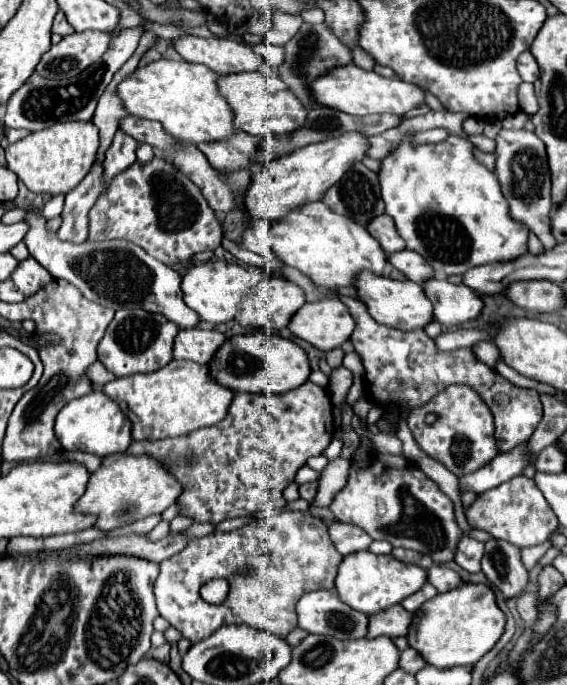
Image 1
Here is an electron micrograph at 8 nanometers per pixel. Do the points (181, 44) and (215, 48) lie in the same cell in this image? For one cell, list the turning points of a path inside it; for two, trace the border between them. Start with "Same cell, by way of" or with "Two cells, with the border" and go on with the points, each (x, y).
Same cell, by way of (195, 40), (213, 49)

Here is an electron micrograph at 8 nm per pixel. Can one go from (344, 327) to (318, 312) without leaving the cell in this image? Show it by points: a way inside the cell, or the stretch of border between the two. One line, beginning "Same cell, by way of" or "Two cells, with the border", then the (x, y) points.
Same cell, by way of (344, 326)

